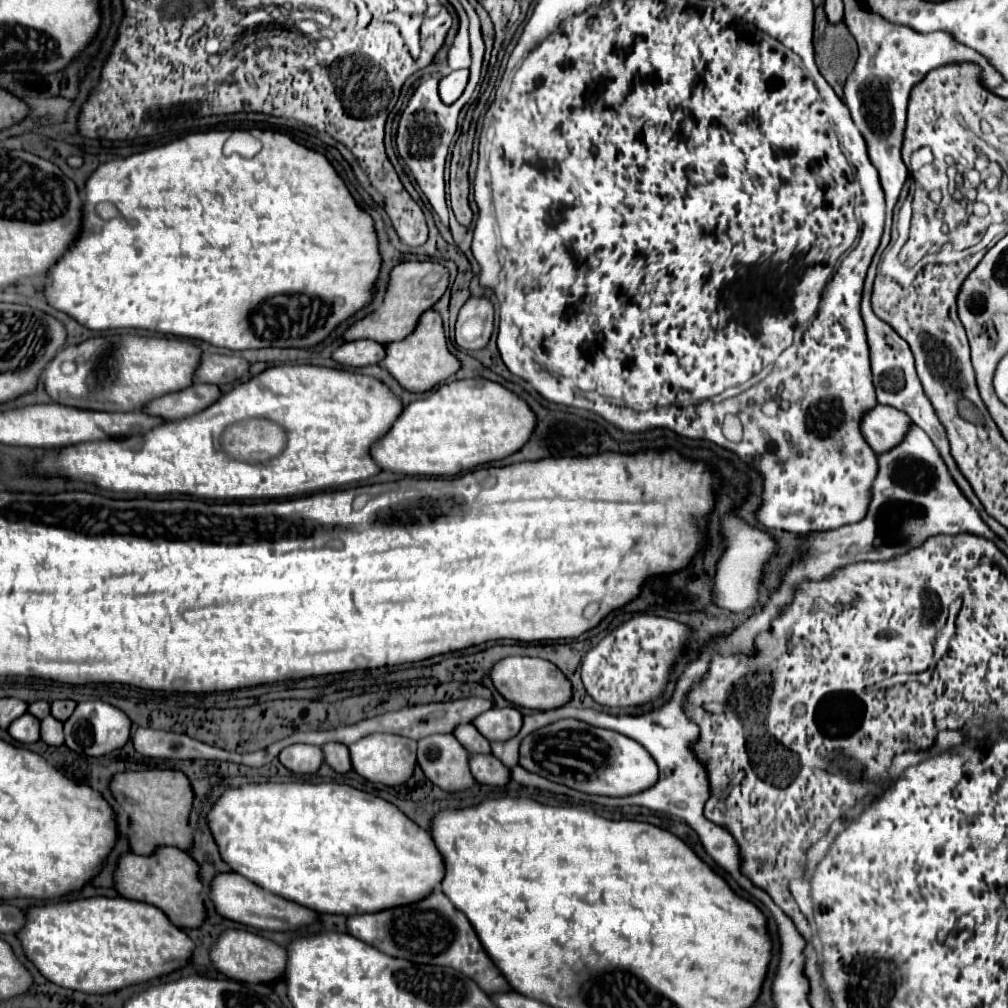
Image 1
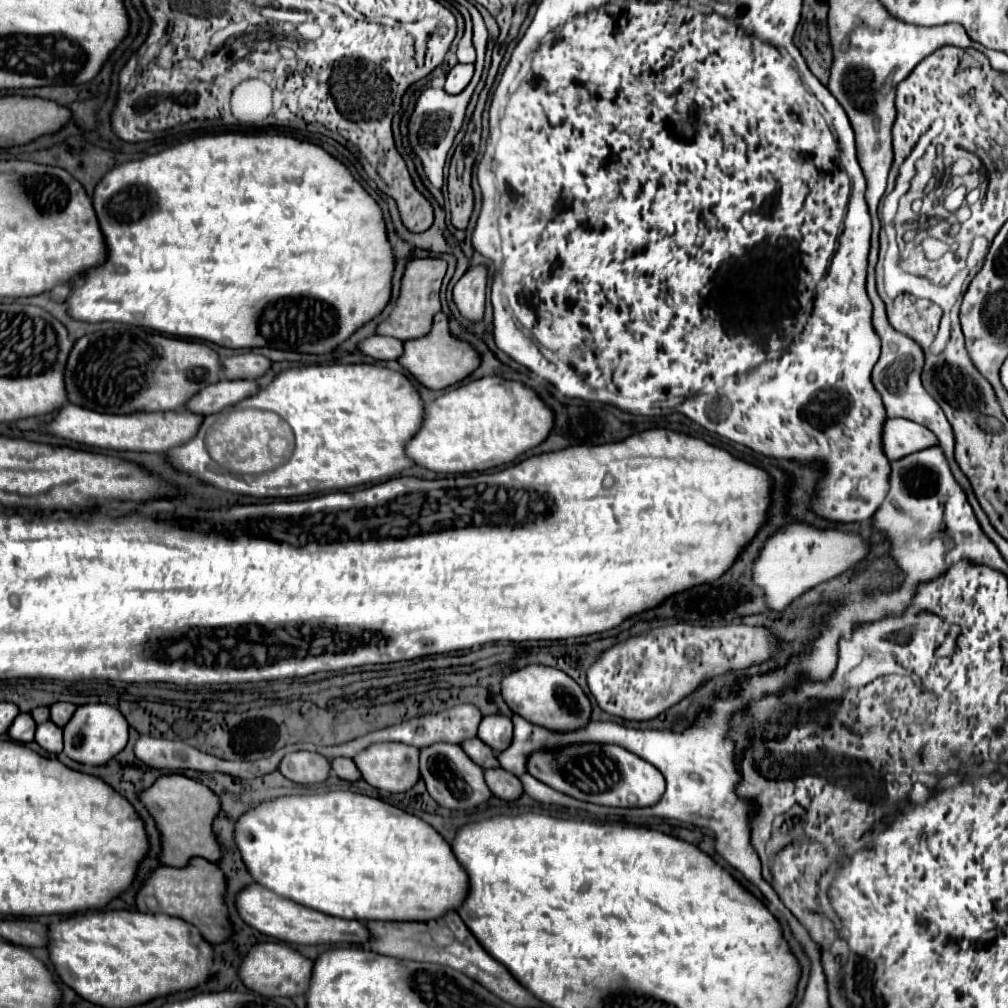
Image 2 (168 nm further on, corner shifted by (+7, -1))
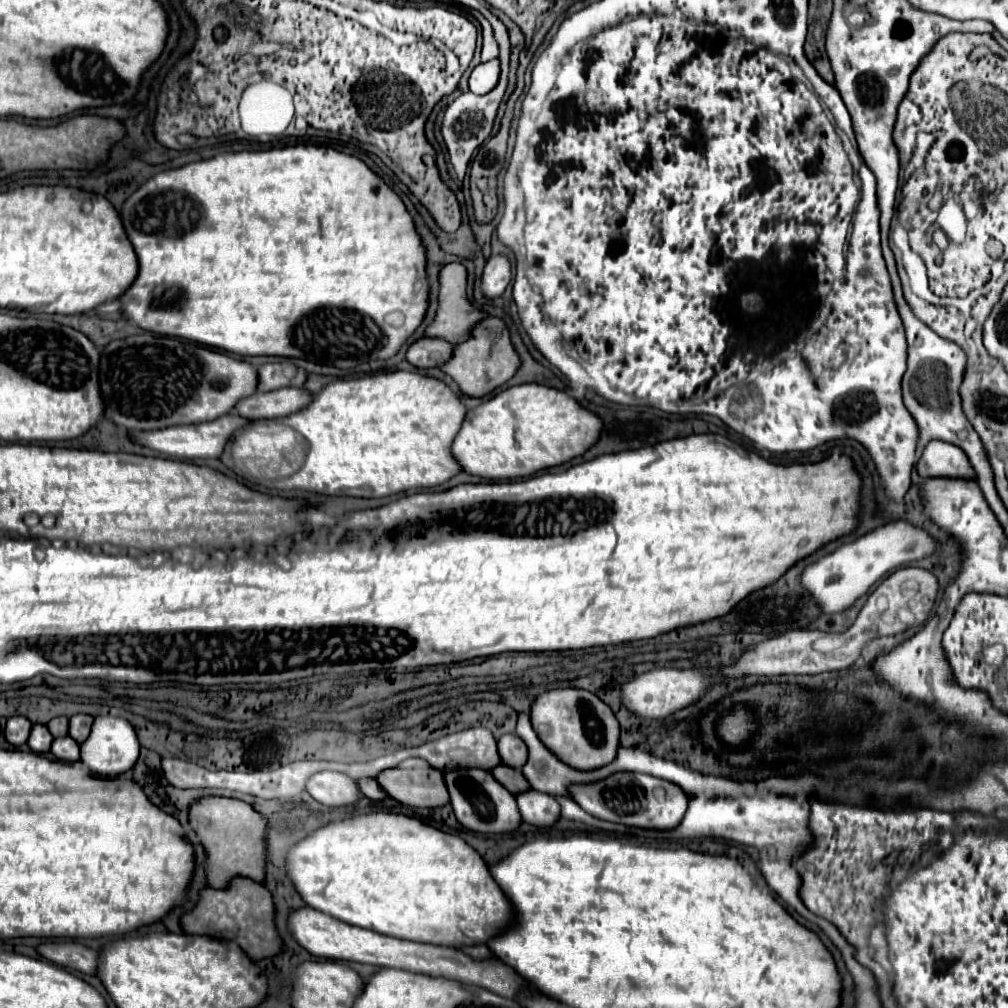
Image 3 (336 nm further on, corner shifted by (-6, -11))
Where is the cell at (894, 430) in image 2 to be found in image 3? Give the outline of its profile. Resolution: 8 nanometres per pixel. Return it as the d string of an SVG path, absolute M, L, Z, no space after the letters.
M931 440L927 442L919 462L917 472L921 478L951 476L951 478L975 478L975 472L961 448L949 442Z

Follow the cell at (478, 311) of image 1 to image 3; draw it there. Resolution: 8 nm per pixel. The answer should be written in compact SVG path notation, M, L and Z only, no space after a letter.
M491 256L485 264L483 278L481 278L481 292L485 298L493 300L503 294L505 286L511 280L511 266L505 256Z

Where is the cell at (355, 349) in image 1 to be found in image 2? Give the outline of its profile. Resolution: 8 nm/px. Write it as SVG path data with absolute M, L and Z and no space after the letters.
M372 336L360 344L360 350L376 360L398 360L404 352L404 342L390 336Z

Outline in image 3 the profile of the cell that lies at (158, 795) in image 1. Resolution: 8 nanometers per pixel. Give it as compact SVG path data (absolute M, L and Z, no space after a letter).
M201 798L189 808L189 826L195 830L201 840L207 860L207 884L211 888L225 888L233 876L245 876L255 882L263 882L265 878L265 820L257 814L247 802L233 798Z

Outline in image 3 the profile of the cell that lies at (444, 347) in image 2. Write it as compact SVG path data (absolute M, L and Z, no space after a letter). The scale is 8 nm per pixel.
M485 318L473 326L471 336L463 344L457 344L451 358L439 368L453 378L465 396L485 396L505 384L517 372L519 356L511 346L505 324L499 318Z

